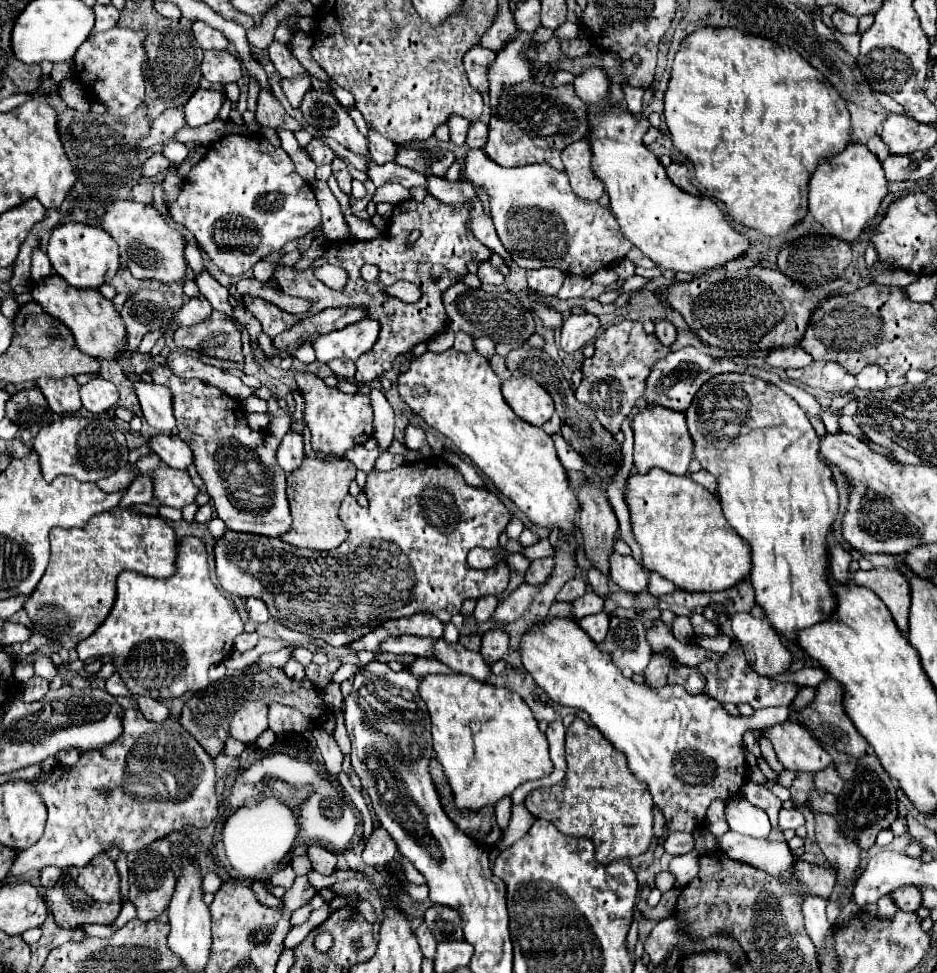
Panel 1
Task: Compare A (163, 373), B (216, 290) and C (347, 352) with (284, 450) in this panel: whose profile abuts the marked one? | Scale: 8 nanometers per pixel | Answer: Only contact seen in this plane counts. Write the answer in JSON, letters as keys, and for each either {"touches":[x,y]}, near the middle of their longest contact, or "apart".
{"A":{"touches":[278,461]},"B":"apart","C":"apart"}

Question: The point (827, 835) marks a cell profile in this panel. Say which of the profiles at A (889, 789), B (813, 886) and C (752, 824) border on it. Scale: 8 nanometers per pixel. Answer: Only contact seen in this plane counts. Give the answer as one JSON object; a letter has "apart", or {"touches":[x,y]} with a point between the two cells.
{"A":{"touches":[845,834]},"B":{"touches":[835,874]},"C":"apart"}

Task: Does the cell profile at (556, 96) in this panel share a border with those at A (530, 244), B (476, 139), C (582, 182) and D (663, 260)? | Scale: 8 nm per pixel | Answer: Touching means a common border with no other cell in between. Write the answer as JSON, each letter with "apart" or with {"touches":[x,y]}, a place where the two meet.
{"A":{"touches":[520,165]},"B":{"touches":[487,136]},"C":{"touches":[564,148]},"D":{"touches":[587,108]}}

